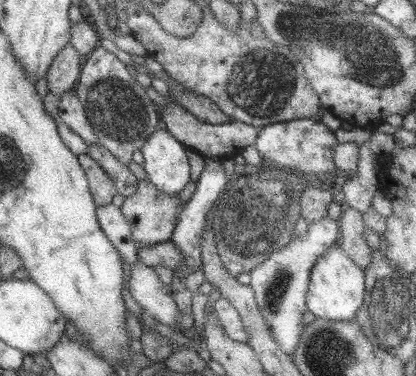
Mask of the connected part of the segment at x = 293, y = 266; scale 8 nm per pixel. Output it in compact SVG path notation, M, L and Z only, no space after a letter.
M328 217L321 218L307 226L305 236L300 238L293 236L283 248L272 252L249 272L250 284L248 286L254 294L257 309L268 326L271 338L279 344L281 352L291 360L292 350L297 344L298 334L303 326L301 316L307 310L305 294L309 286L309 271L317 257L333 246L337 240L339 240L338 222Z

